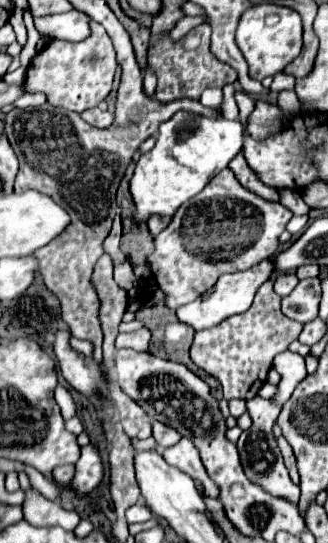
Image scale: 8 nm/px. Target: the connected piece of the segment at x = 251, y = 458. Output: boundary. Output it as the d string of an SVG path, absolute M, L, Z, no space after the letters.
M254 397L246 403L248 407L248 413L252 417L252 427L242 431L240 439L238 439L238 451L240 451L240 459L242 459L242 465L244 465L244 473L250 481L254 483L260 483L260 487L264 487L266 491L270 491L272 495L276 497L284 497L292 503L298 503L300 499L300 487L292 483L292 479L288 477L288 471L282 463L282 455L280 455L280 449L276 445L276 437L272 433L272 425L276 423L282 407L276 405L272 399L262 399L262 397Z

